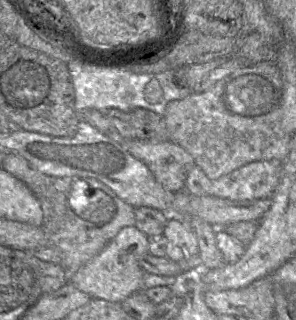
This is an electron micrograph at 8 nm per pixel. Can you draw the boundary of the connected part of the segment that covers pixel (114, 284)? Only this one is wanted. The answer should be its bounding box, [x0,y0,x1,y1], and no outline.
[71,225,149,303]

